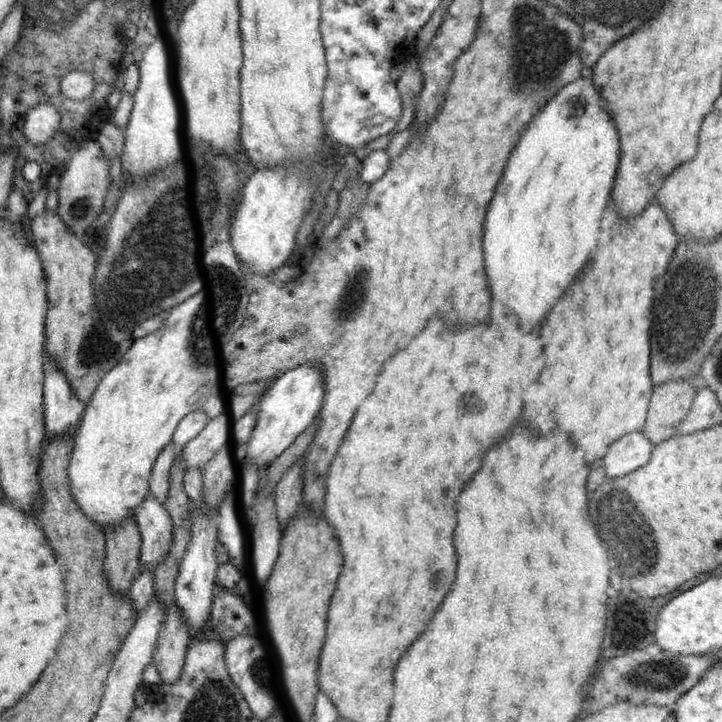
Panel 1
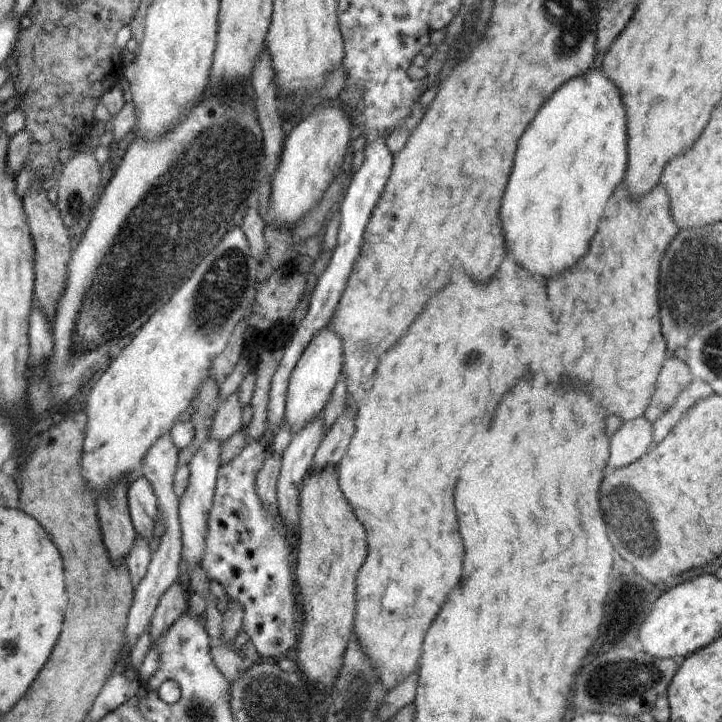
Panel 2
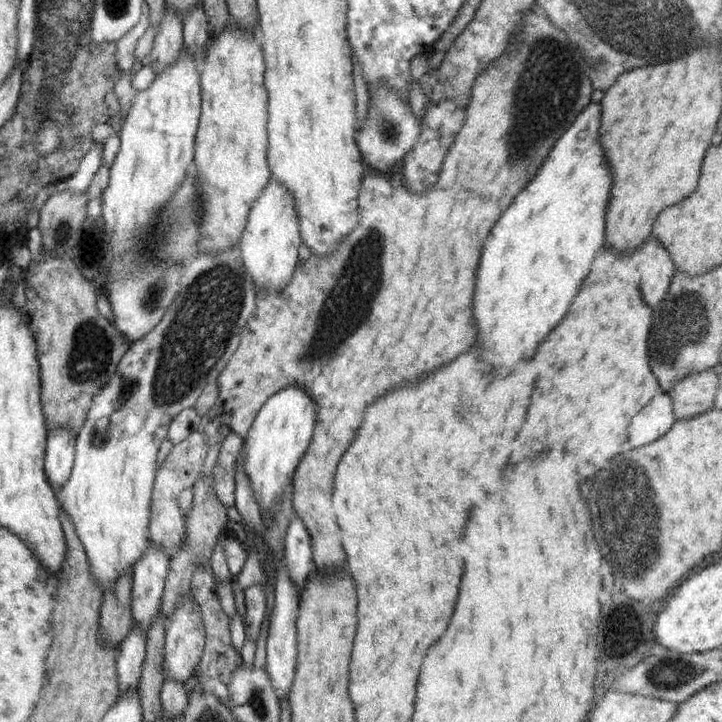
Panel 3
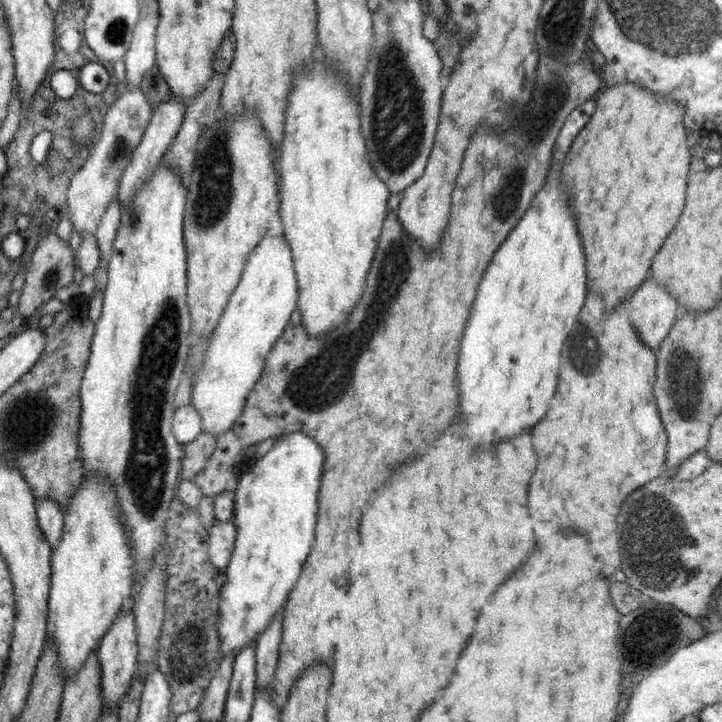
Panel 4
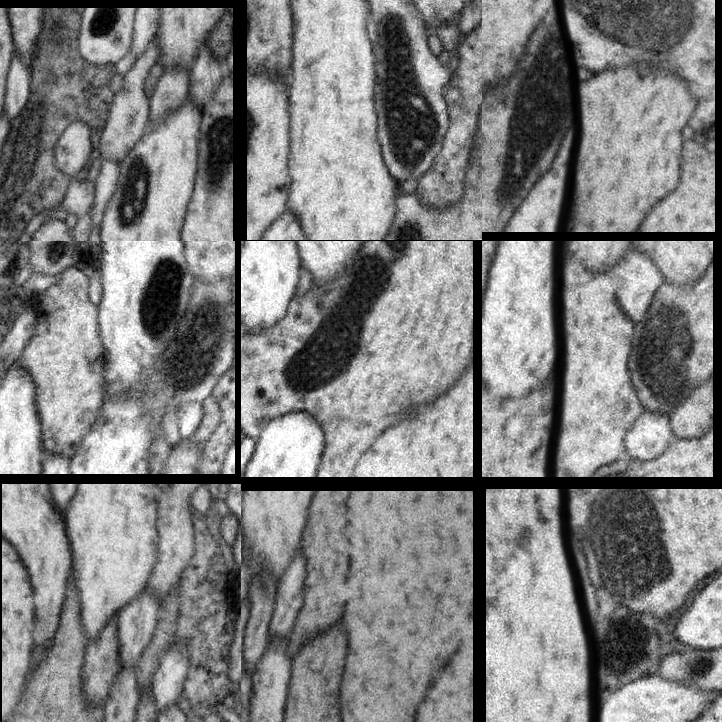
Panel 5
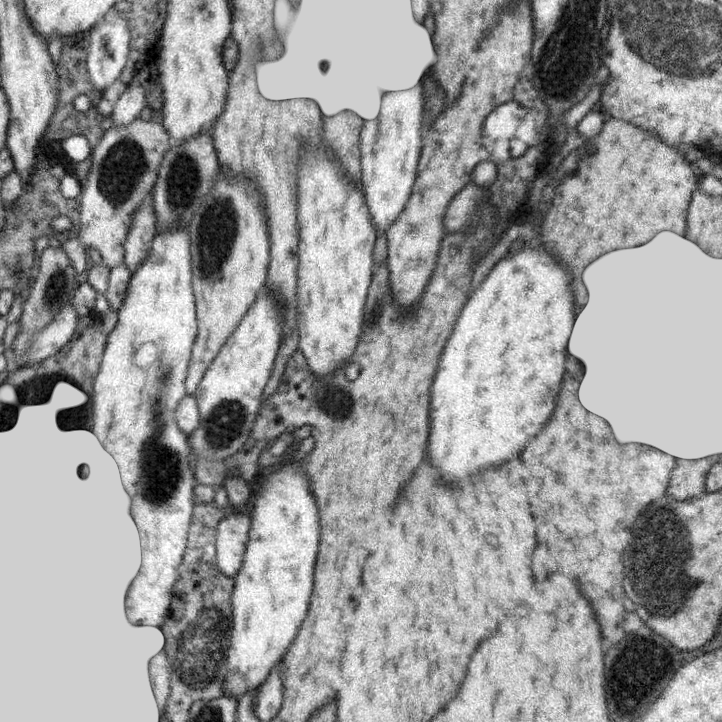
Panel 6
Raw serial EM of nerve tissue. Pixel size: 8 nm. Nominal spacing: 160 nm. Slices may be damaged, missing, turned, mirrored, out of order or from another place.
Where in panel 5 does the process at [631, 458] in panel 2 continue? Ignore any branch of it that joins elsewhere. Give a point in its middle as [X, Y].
[653, 433]

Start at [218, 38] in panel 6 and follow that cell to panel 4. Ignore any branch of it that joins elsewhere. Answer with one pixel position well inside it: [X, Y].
[196, 2]

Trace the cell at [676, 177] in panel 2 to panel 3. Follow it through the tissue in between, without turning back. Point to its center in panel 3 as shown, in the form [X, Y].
[701, 233]

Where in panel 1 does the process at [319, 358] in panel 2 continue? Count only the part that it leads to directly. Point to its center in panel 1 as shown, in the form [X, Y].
[292, 401]

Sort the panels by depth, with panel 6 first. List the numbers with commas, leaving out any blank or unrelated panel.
6, 4, 5, 3, 1, 2

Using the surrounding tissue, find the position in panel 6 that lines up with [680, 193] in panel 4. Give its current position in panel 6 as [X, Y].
[688, 202]

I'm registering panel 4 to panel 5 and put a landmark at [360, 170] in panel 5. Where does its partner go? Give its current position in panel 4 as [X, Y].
[346, 168]

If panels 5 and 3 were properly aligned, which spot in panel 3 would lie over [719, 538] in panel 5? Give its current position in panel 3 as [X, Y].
[718, 520]

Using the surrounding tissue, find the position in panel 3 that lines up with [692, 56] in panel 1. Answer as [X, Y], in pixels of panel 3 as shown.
[698, 78]

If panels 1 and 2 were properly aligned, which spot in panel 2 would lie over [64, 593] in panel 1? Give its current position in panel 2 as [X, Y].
[57, 601]

